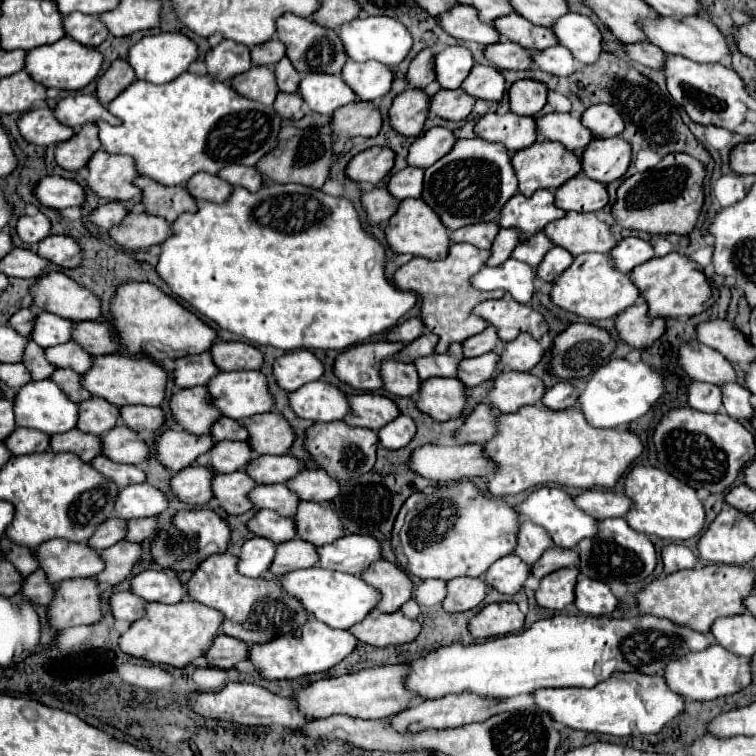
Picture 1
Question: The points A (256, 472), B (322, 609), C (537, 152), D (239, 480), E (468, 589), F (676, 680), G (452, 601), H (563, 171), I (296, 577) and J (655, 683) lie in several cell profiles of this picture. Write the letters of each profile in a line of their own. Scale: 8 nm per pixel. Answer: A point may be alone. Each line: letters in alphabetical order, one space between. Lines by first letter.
A
B I
C H
D
E G
F
J

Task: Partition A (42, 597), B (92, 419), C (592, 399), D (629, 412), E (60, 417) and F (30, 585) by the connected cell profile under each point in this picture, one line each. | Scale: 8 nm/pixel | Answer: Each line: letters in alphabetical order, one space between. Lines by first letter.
A F
B
C D
E

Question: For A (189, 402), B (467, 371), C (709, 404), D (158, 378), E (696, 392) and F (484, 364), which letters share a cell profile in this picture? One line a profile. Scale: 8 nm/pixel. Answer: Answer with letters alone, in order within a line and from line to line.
A
B F
C E
D

